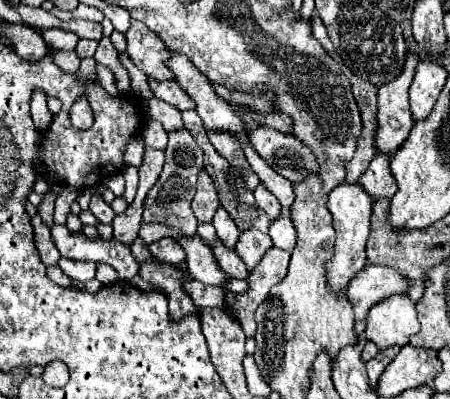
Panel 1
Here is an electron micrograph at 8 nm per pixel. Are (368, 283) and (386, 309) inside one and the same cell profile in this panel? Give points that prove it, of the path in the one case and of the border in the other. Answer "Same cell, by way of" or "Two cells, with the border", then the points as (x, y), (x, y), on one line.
Two cells, with the border (363, 334), (367, 325), (366, 317), (372, 305), (379, 303), (382, 299), (387, 299), (390, 295), (407, 294)

